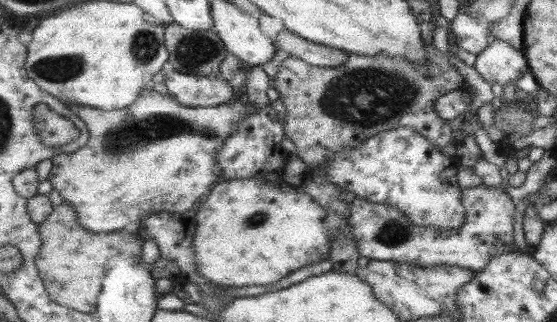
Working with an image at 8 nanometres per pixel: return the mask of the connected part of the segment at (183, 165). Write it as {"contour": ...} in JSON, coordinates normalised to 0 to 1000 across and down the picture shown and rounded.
{"contour":[[[266,276],[264,283],[253,286],[250,307],[242,311],[242,320],[228,335],[219,335],[214,345],[190,348],[180,335],[167,335],[160,329],[149,329],[145,323],[124,323],[117,317],[126,342],[144,363],[144,373],[153,379],[160,413],[160,435],[153,453],[145,453],[138,472],[127,472],[120,478],[99,478],[92,484],[92,500],[95,500],[95,522],[92,522],[92,540],[86,559],[93,587],[102,590],[111,612],[115,630],[124,630],[127,646],[135,649],[140,661],[142,696],[149,708],[160,714],[160,720],[189,720],[199,724],[208,717],[221,717],[224,711],[239,711],[255,689],[257,680],[287,661],[289,655],[298,661],[329,661],[343,649],[343,640],[364,609],[372,602],[379,587],[379,578],[390,565],[390,547],[397,547],[397,522],[391,509],[393,463],[400,457],[404,432],[420,410],[424,385],[429,373],[442,366],[449,329],[443,323],[434,323],[431,314],[415,311],[408,320],[395,323],[393,329],[364,332],[354,329],[354,335],[339,335],[332,323],[321,323],[321,311],[314,307],[309,295],[296,292],[289,295],[278,286],[275,276]]]}

